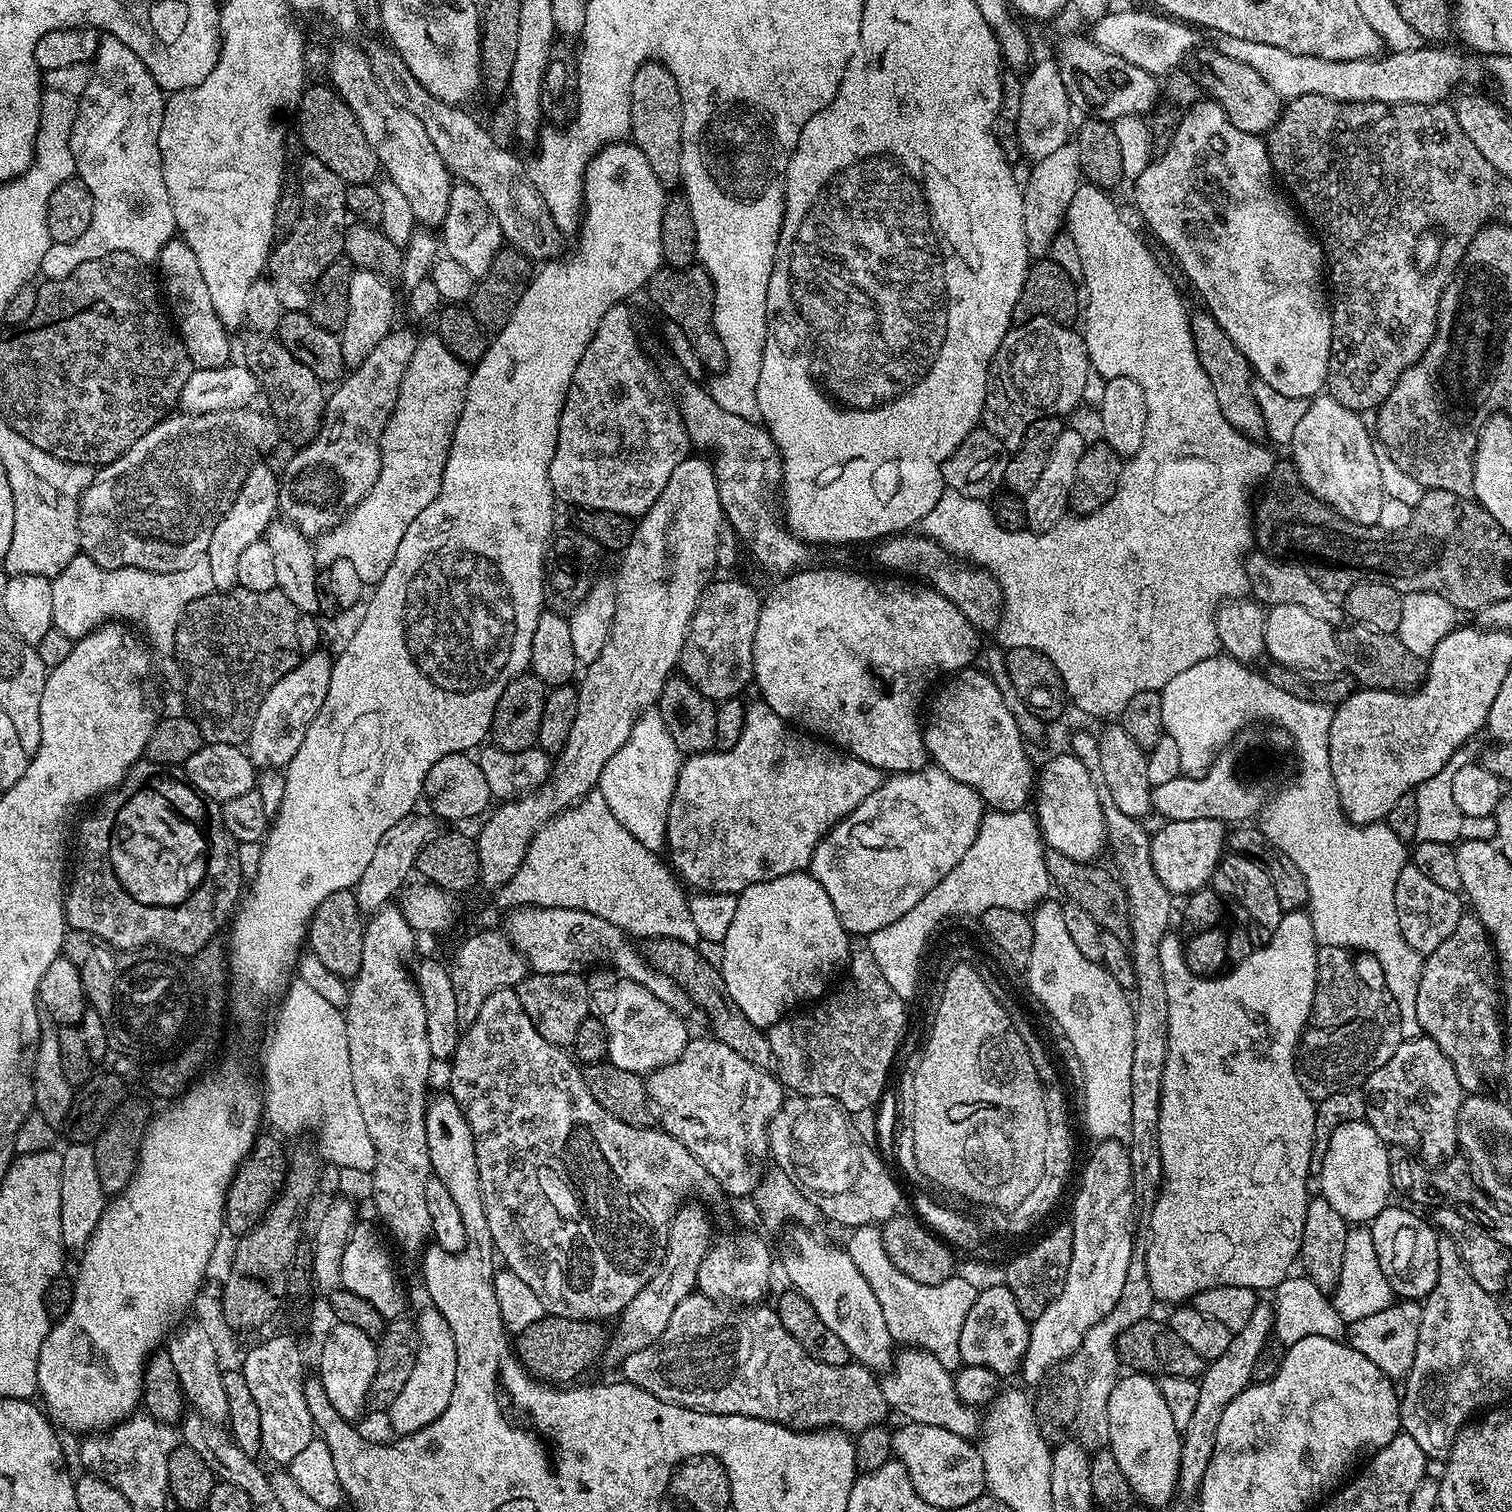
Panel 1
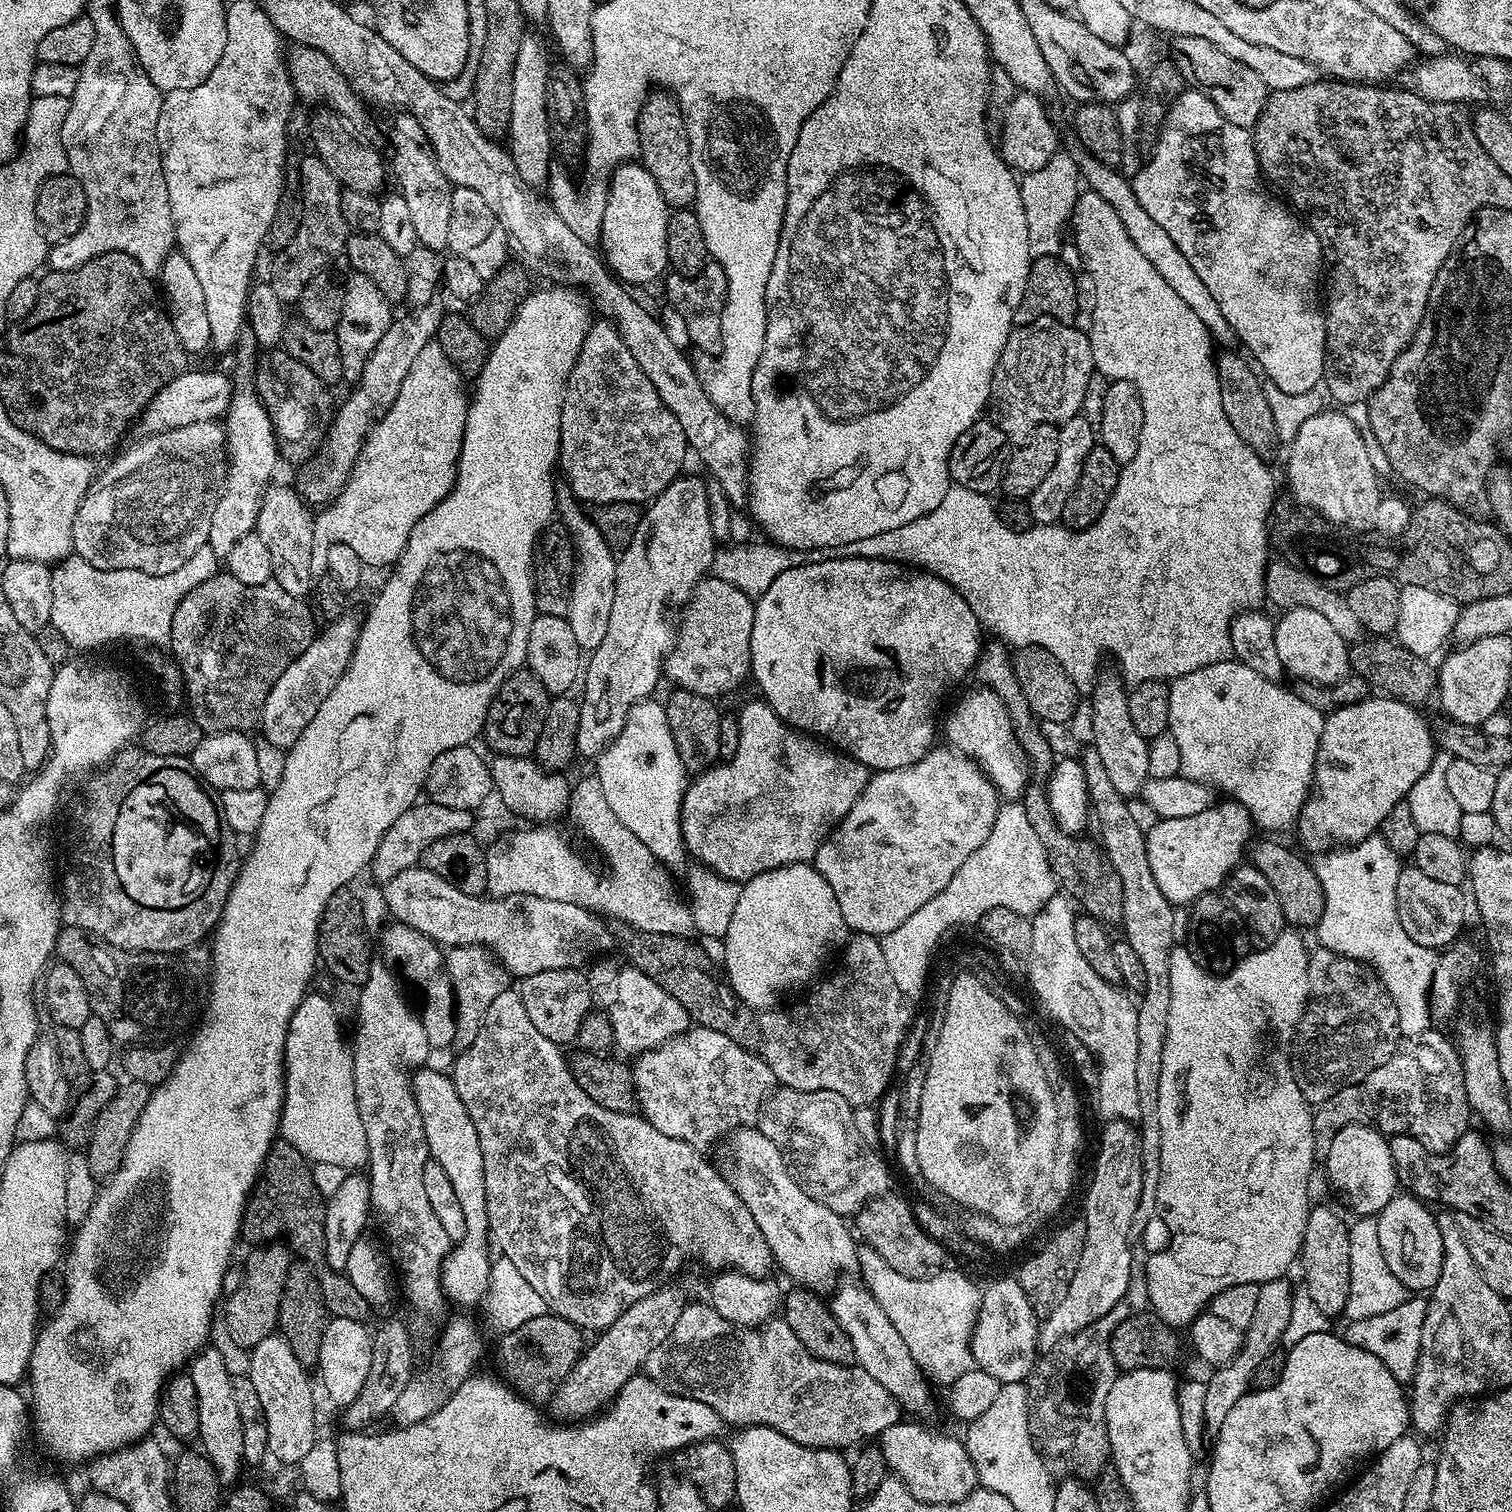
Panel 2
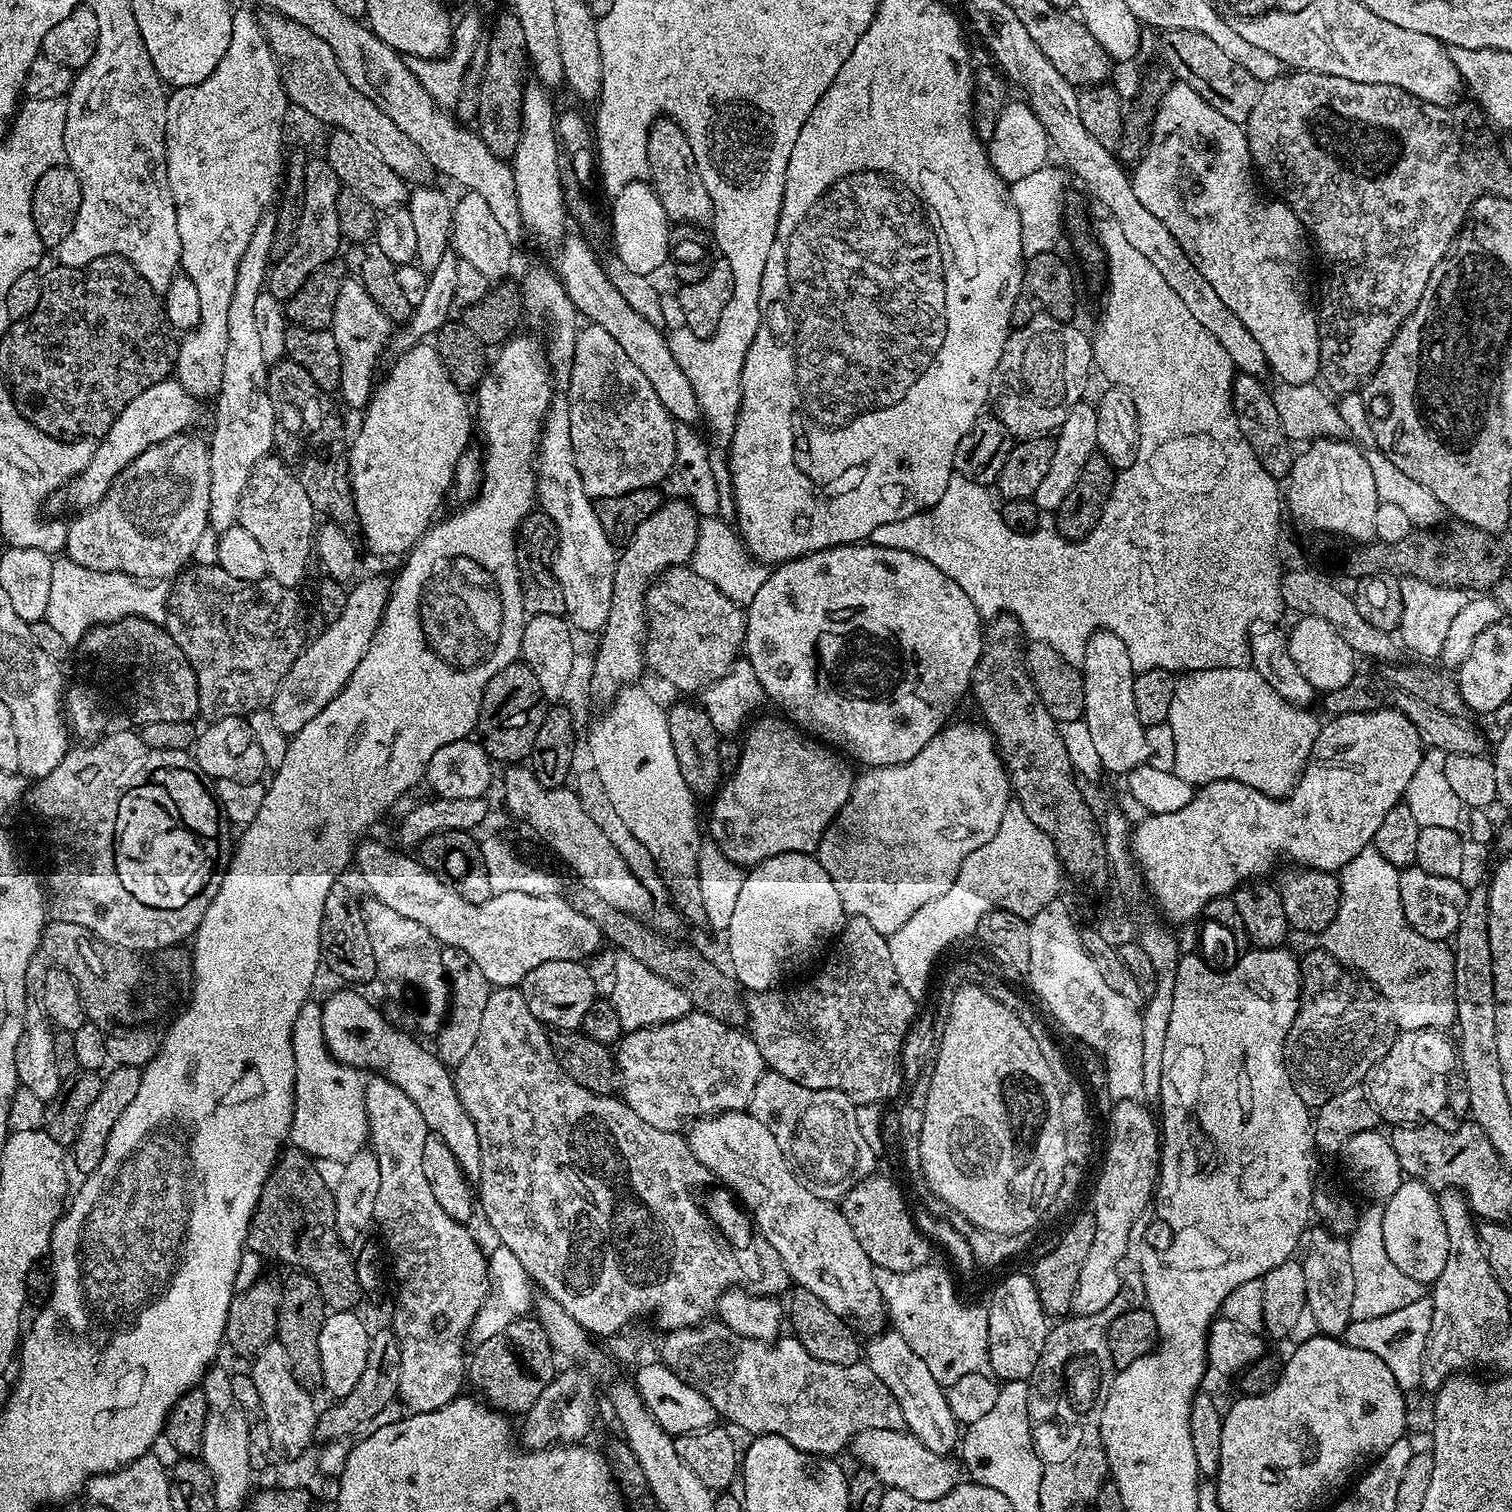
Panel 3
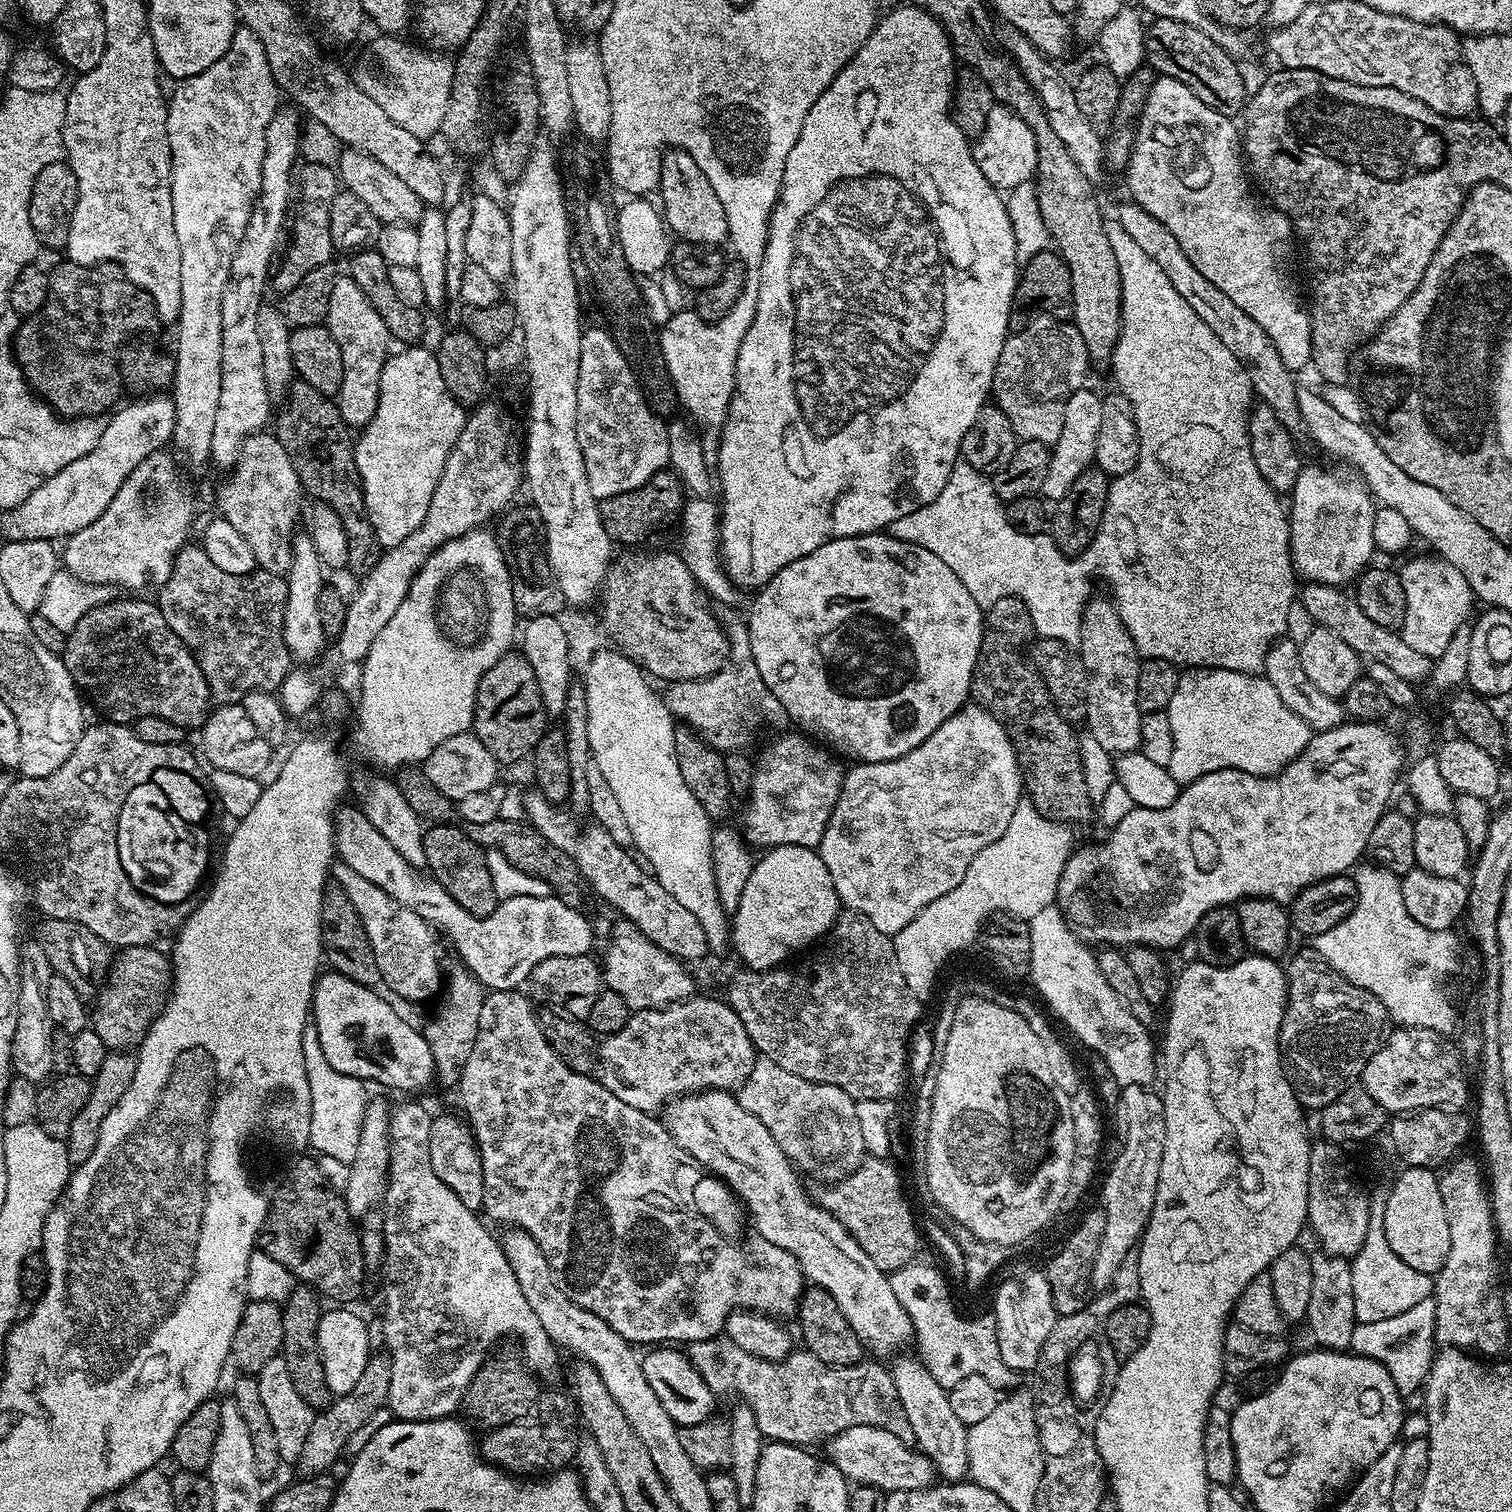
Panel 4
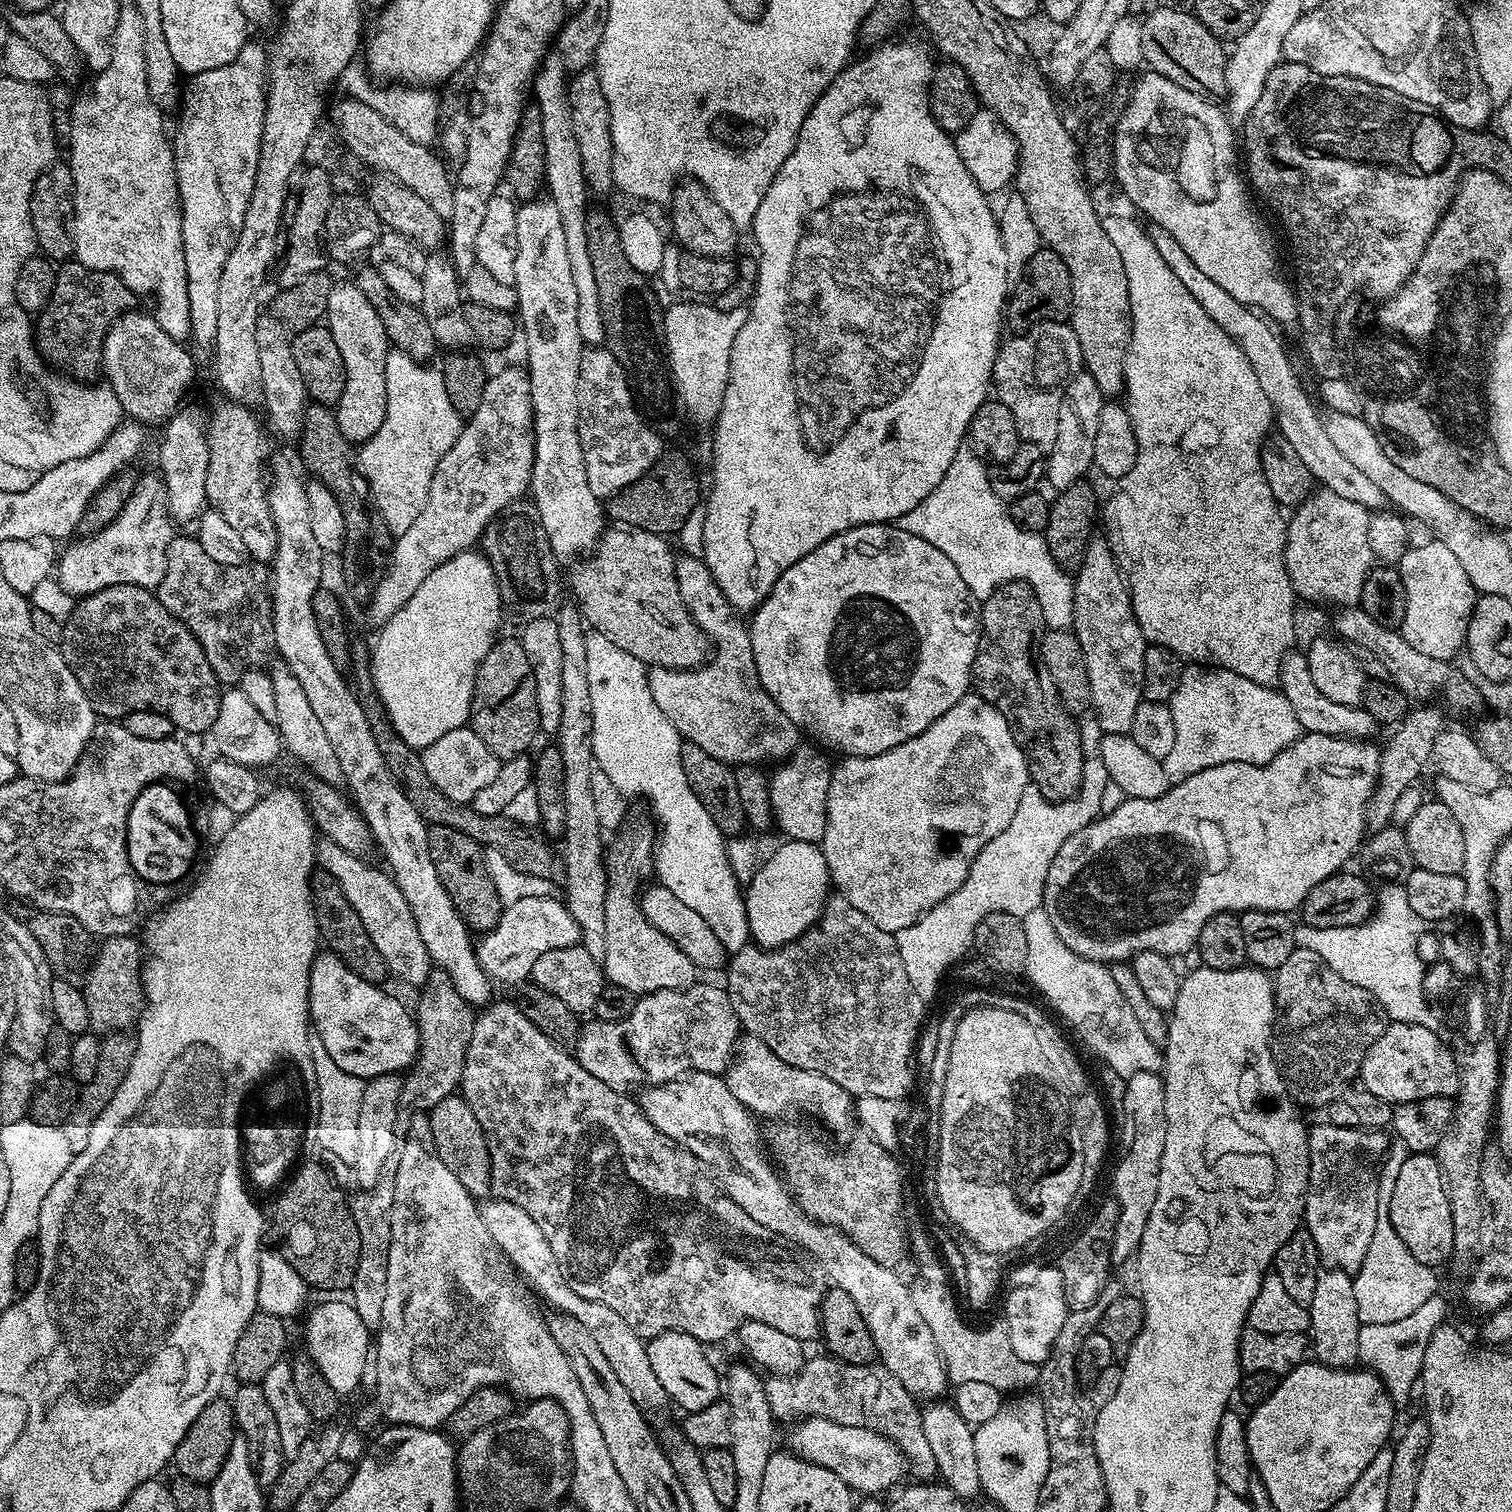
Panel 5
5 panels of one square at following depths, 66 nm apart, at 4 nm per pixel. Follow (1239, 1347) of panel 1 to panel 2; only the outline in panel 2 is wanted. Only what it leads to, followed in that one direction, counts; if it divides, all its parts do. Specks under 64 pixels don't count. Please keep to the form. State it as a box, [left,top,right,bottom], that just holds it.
[1203,1278,1294,1434]

